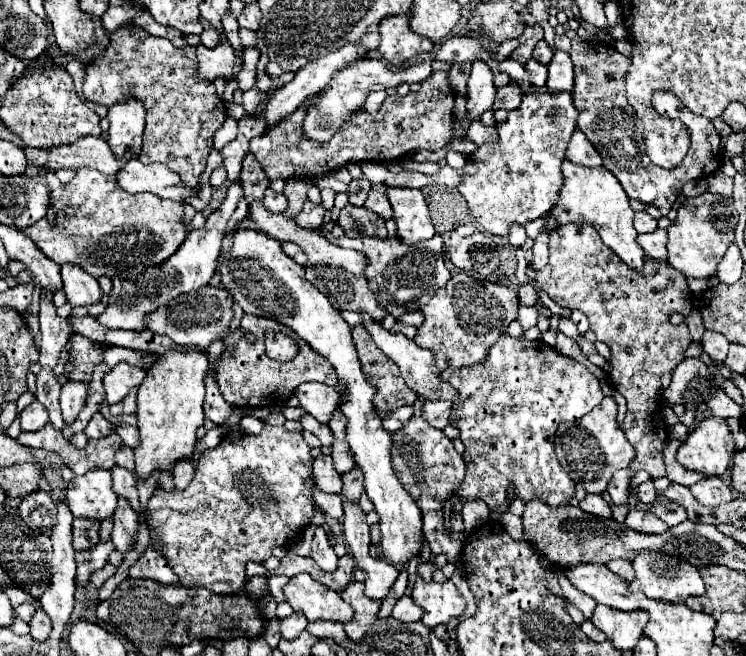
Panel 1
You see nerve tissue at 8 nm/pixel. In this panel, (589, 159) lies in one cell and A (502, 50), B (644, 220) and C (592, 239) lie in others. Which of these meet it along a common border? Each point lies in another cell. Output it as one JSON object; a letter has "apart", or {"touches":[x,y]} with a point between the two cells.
{"A":"apart","B":"apart","C":"apart"}

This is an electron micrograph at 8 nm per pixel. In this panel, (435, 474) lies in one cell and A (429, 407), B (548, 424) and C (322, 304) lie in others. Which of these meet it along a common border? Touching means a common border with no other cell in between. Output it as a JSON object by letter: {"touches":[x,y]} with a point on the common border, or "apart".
{"A":{"touches":[426,420]},"B":{"touches":[464,473]},"C":{"touches":[406,488]}}

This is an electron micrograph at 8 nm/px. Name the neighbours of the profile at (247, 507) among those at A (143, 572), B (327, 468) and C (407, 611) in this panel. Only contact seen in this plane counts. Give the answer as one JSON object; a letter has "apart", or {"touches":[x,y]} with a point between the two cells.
{"A":{"touches":[167,564]},"B":{"touches":[312,474]},"C":"apart"}

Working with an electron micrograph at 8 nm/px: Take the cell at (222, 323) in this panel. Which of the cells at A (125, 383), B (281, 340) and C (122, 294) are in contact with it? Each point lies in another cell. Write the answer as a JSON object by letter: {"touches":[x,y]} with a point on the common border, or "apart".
{"A":"apart","B":"apart","C":{"touches":[170,300]}}

